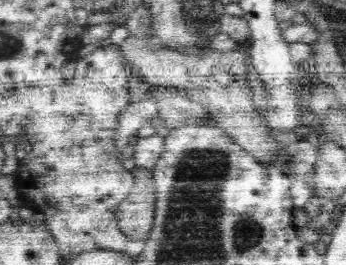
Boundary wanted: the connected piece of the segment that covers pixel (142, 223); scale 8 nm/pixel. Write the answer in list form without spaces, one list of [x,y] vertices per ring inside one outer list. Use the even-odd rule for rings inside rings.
[[[130,169],[138,177],[136,191],[119,203],[116,221],[120,230],[132,241],[147,241],[153,228],[156,196],[152,191],[153,175],[149,169]]]

